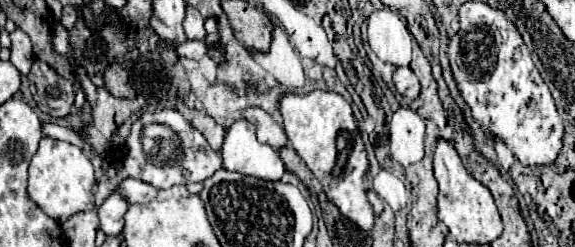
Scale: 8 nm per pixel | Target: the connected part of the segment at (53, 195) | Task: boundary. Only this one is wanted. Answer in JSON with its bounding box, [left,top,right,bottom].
[27,136,97,224]

